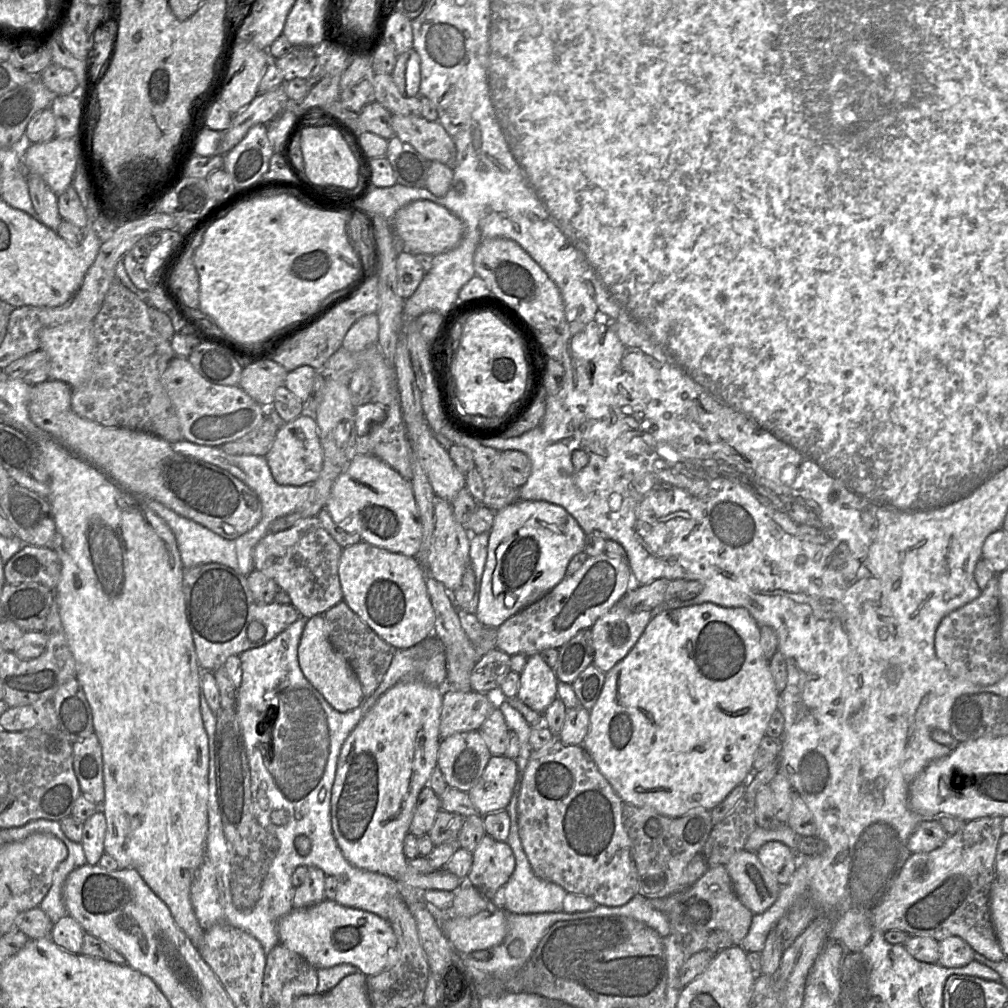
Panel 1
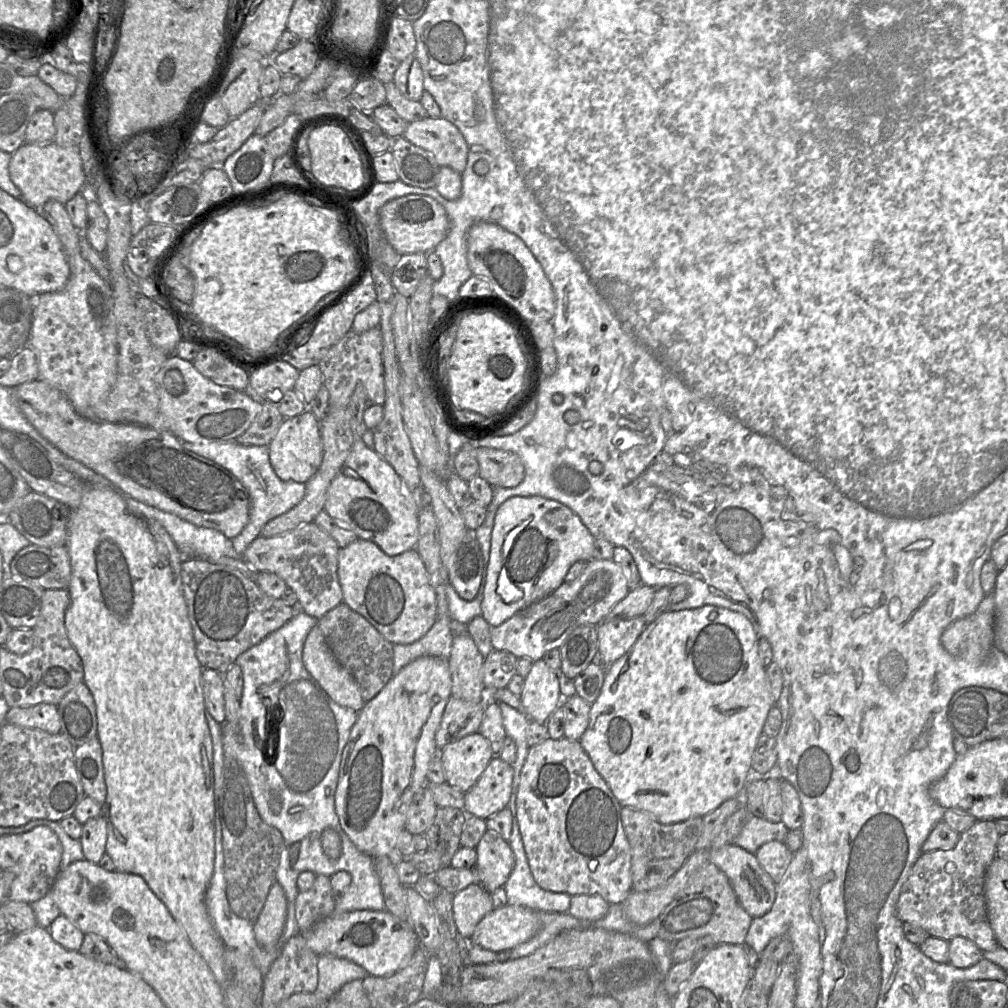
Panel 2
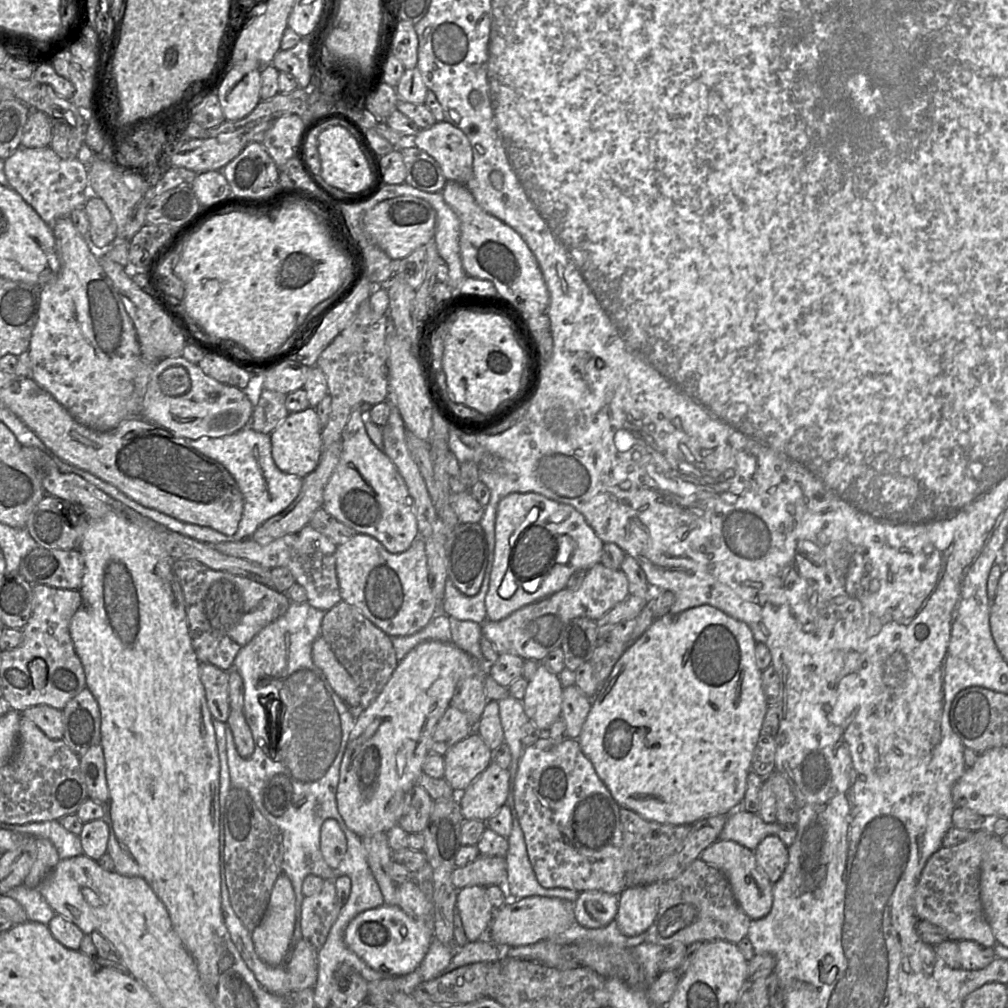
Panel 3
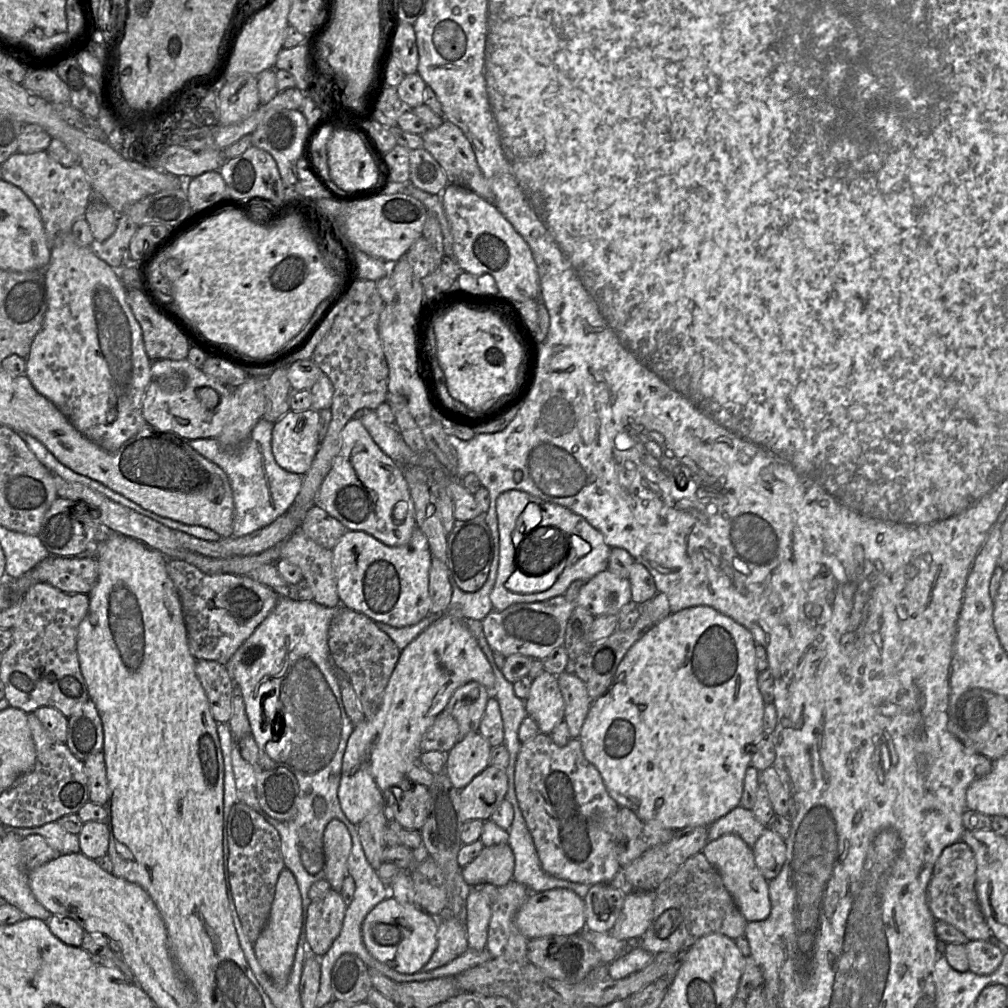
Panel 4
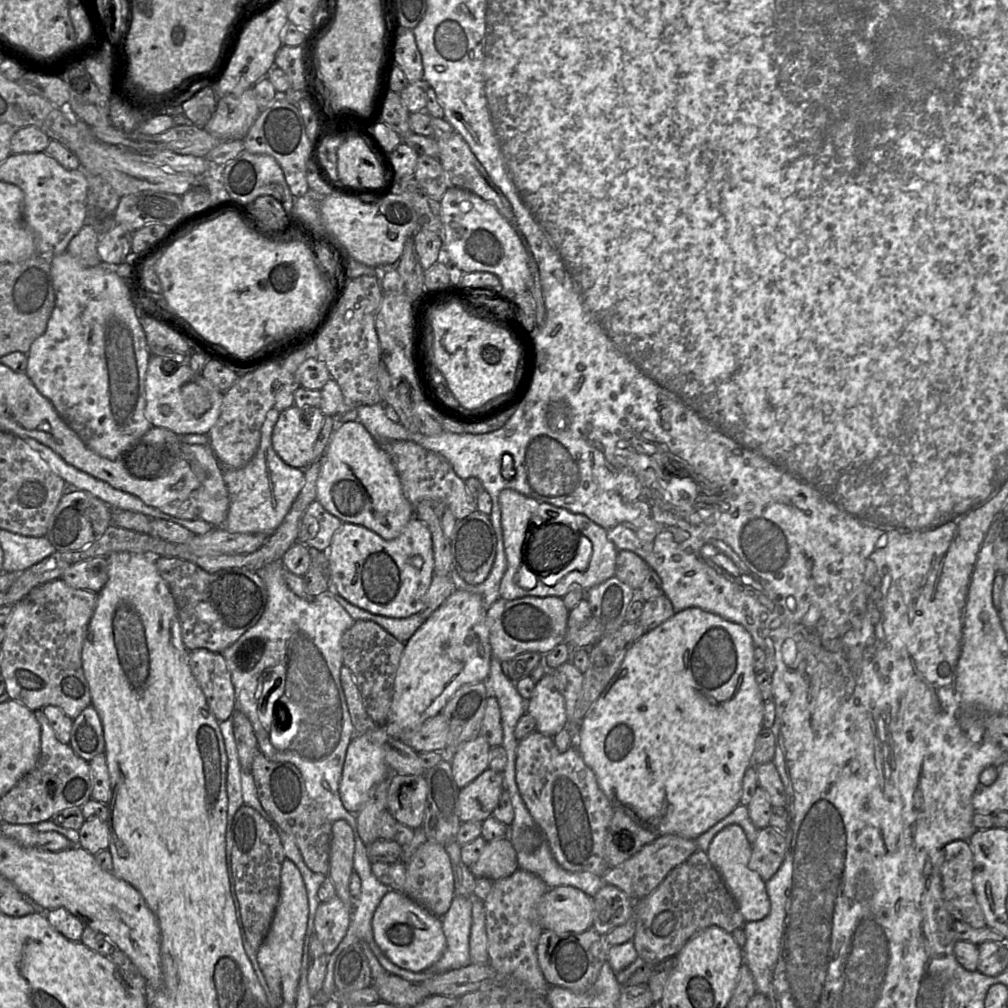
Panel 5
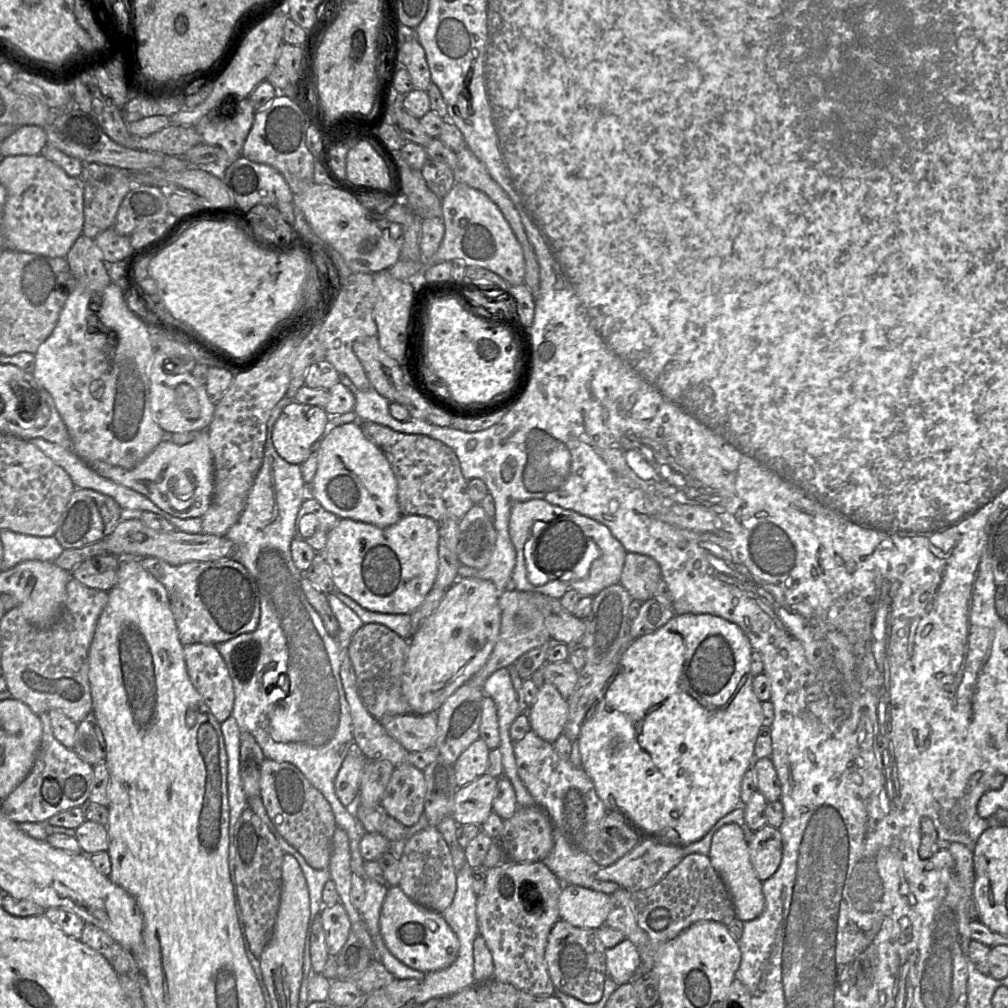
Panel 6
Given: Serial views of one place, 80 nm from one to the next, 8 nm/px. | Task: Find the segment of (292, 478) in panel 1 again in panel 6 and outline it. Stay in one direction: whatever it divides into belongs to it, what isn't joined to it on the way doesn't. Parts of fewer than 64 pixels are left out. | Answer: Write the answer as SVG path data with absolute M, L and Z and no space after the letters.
M292 400L280 413L272 431L279 456L290 464L301 465L312 445L328 432L329 417L324 408Z

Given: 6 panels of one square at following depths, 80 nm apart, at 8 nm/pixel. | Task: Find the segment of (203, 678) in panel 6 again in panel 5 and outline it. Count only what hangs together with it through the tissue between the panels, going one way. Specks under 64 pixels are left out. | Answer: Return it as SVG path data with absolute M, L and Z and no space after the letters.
M195 649L189 652L189 664L214 717L218 721L231 718L236 709L235 689L222 654Z

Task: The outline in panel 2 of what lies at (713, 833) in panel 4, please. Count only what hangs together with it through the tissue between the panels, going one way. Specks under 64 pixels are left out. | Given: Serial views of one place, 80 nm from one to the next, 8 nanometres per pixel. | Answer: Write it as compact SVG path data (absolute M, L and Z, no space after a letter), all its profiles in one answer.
M751 816L734 840L734 844L755 854L759 847L768 841L784 841L788 830L782 821L770 822L765 818Z

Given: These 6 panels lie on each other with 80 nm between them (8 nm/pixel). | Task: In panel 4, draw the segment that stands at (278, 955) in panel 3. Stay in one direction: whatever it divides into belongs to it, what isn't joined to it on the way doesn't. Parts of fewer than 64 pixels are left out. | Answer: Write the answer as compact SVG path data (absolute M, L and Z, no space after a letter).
M284 867L276 883L268 922L254 943L255 955L261 968L278 989L285 988L289 980L303 922L302 912L302 897L296 878Z

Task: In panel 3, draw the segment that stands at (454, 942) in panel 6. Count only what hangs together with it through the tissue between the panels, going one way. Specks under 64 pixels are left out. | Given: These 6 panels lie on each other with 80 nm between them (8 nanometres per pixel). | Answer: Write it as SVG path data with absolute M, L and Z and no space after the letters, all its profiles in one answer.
M382 905L357 915L347 926L346 945L372 969L390 976L404 976L416 971L434 939L433 928L418 923L399 906Z

